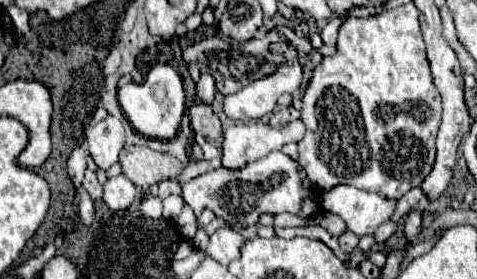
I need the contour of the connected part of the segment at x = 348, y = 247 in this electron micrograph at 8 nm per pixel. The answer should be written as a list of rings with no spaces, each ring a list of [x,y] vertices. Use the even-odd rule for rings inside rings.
[[[345,231],[339,237],[339,245],[341,245],[343,253],[353,253],[357,249],[357,243],[359,243],[359,237],[355,233],[351,233],[351,231]]]

